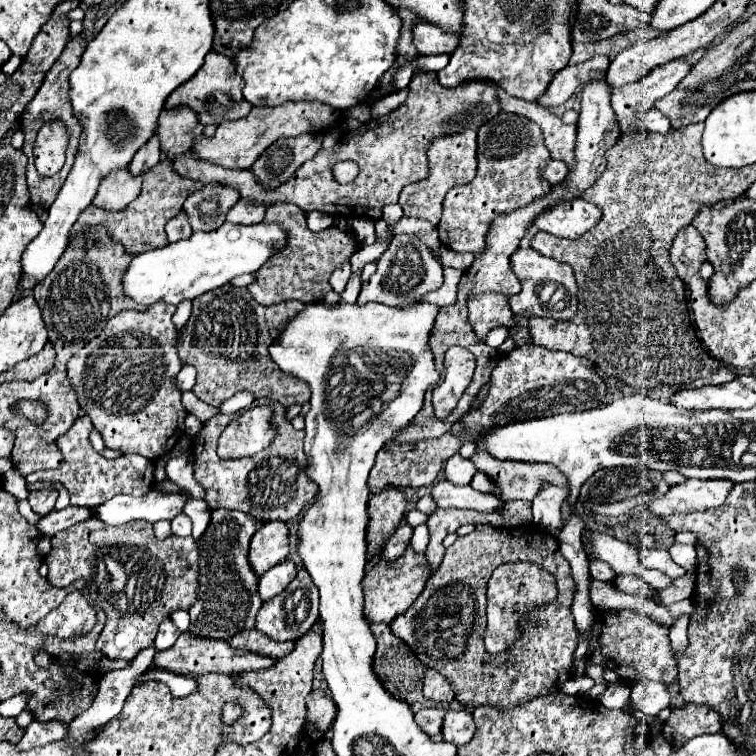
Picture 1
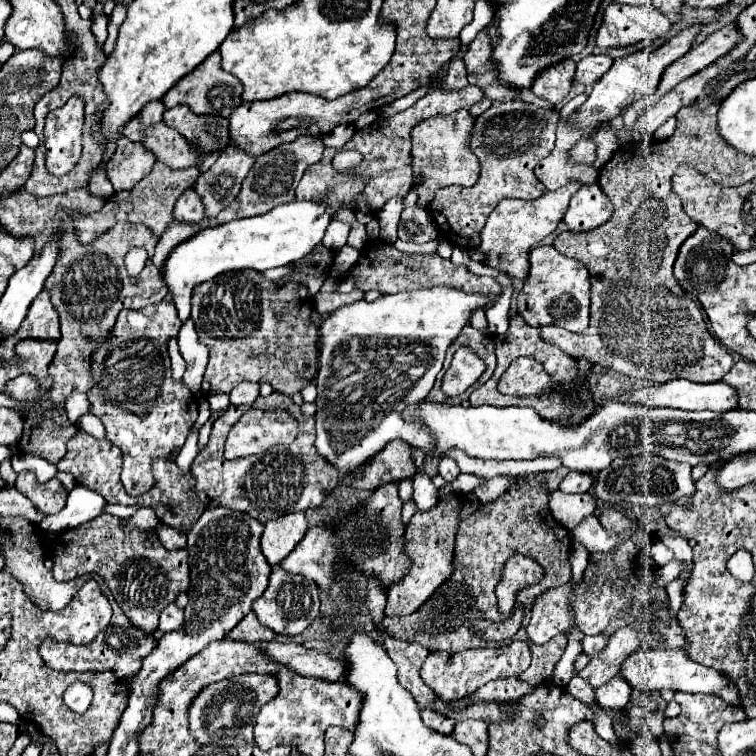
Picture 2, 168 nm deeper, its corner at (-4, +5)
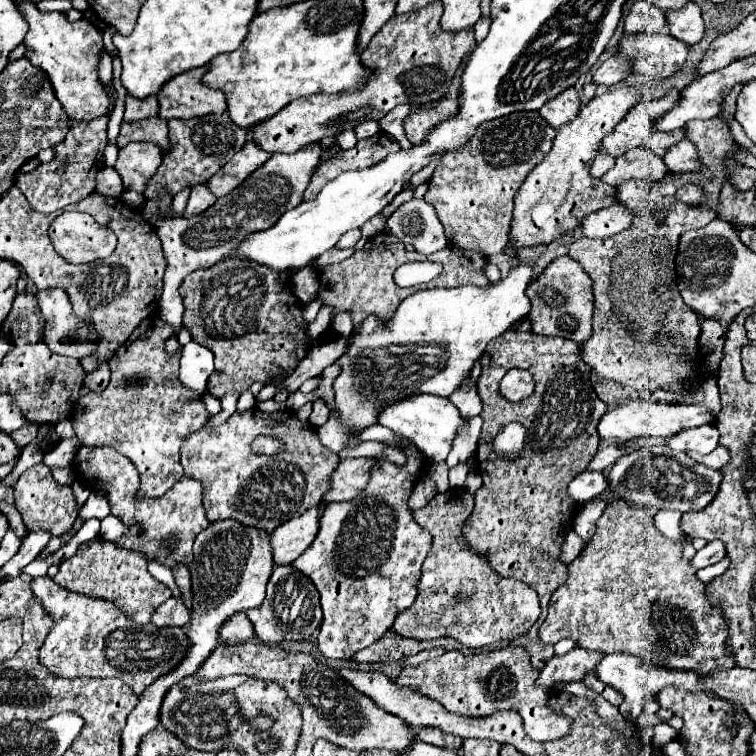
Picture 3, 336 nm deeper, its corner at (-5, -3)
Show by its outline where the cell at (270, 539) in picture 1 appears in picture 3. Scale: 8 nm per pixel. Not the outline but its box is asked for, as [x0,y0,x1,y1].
[271,508,319,564]

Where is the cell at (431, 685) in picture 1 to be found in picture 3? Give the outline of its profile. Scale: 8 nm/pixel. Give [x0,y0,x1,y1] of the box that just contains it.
[397,646,571,742]

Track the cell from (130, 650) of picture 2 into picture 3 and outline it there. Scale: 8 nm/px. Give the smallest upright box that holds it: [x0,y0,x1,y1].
[31,576,189,696]

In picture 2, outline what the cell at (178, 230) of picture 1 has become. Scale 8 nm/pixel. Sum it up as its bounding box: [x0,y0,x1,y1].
[174,188,204,222]

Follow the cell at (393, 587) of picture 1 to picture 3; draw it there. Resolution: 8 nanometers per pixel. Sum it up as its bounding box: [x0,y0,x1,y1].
[393,488,541,648]

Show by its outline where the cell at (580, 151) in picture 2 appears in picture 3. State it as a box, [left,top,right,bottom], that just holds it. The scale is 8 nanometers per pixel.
[591,152,615,178]

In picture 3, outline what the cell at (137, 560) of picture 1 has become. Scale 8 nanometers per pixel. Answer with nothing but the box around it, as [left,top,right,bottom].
[53,538,171,624]

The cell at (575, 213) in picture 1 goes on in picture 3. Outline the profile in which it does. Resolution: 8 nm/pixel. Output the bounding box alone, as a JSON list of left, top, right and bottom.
[581,204,631,238]

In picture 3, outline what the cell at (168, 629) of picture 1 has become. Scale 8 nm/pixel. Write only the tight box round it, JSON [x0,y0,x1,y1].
[153,598,189,628]

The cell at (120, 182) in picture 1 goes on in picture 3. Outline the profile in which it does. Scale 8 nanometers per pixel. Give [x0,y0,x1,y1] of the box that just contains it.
[115,142,163,194]

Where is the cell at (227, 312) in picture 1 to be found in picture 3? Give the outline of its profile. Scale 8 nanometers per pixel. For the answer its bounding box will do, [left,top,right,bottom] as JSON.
[179,260,309,398]

